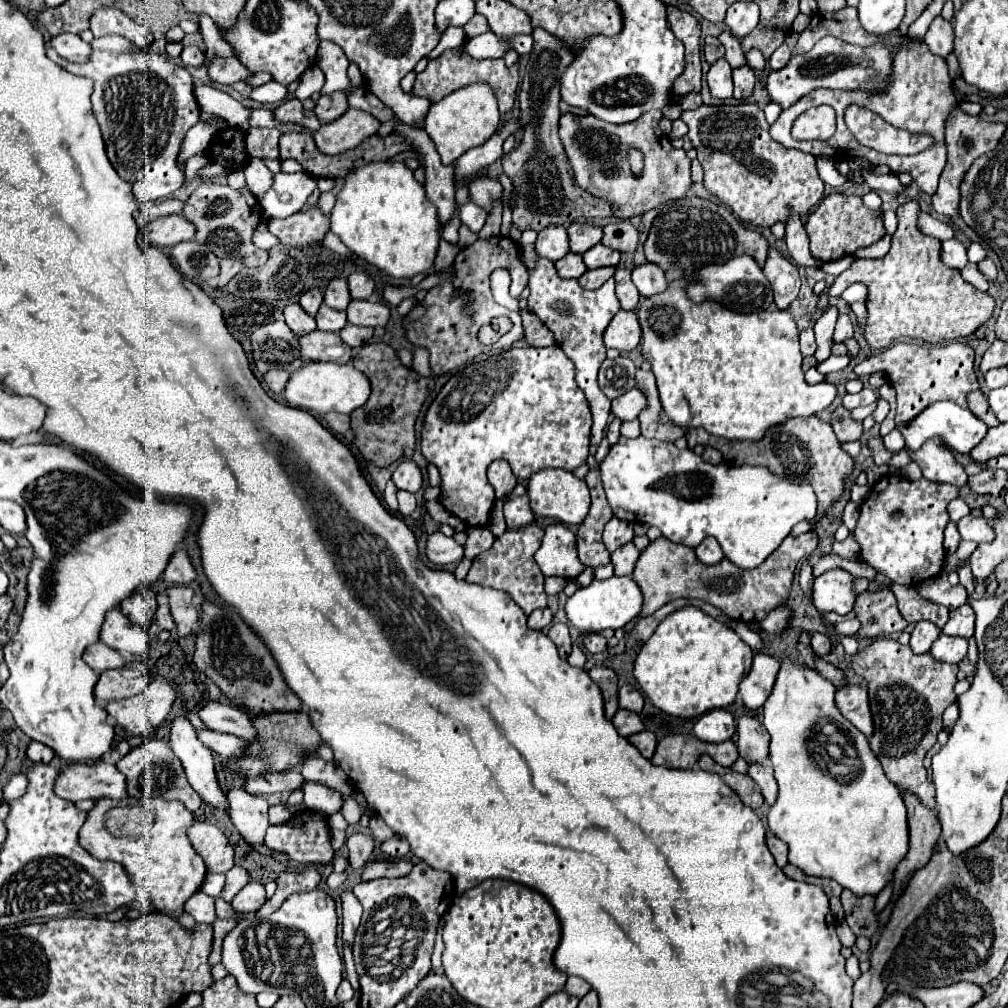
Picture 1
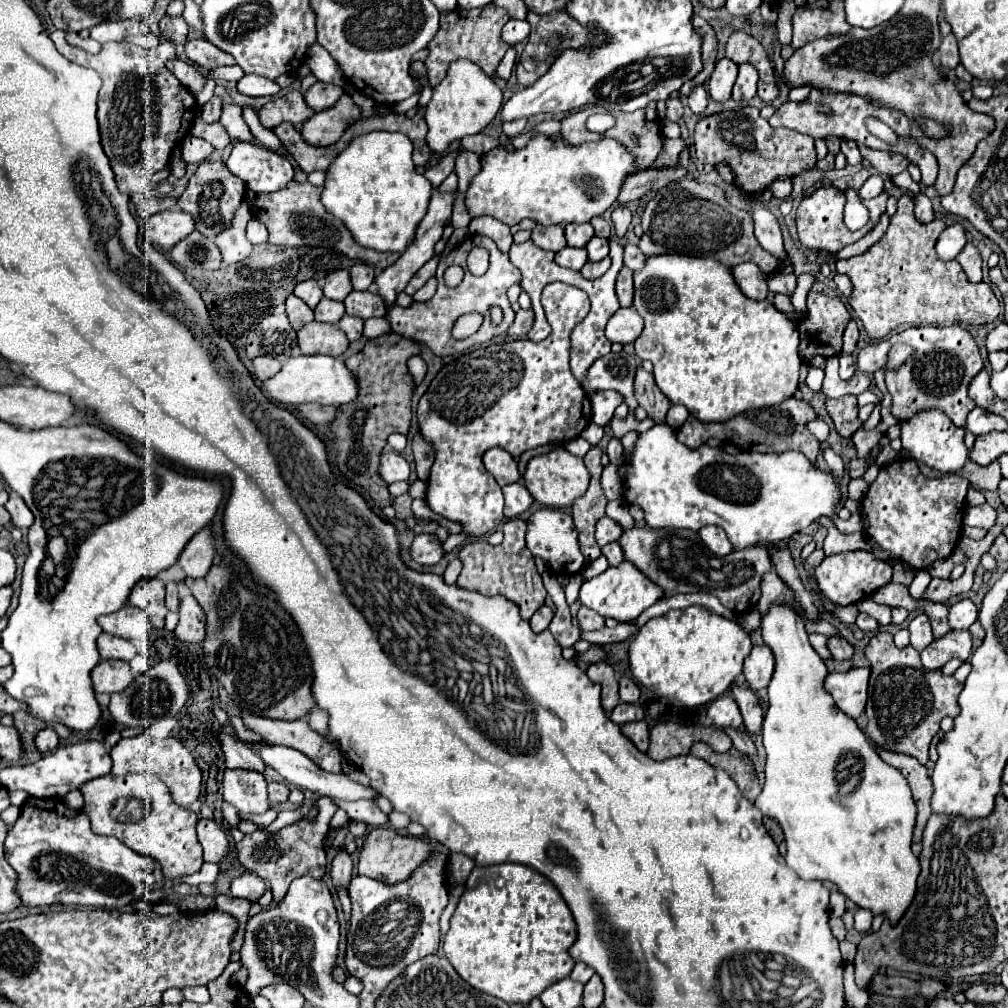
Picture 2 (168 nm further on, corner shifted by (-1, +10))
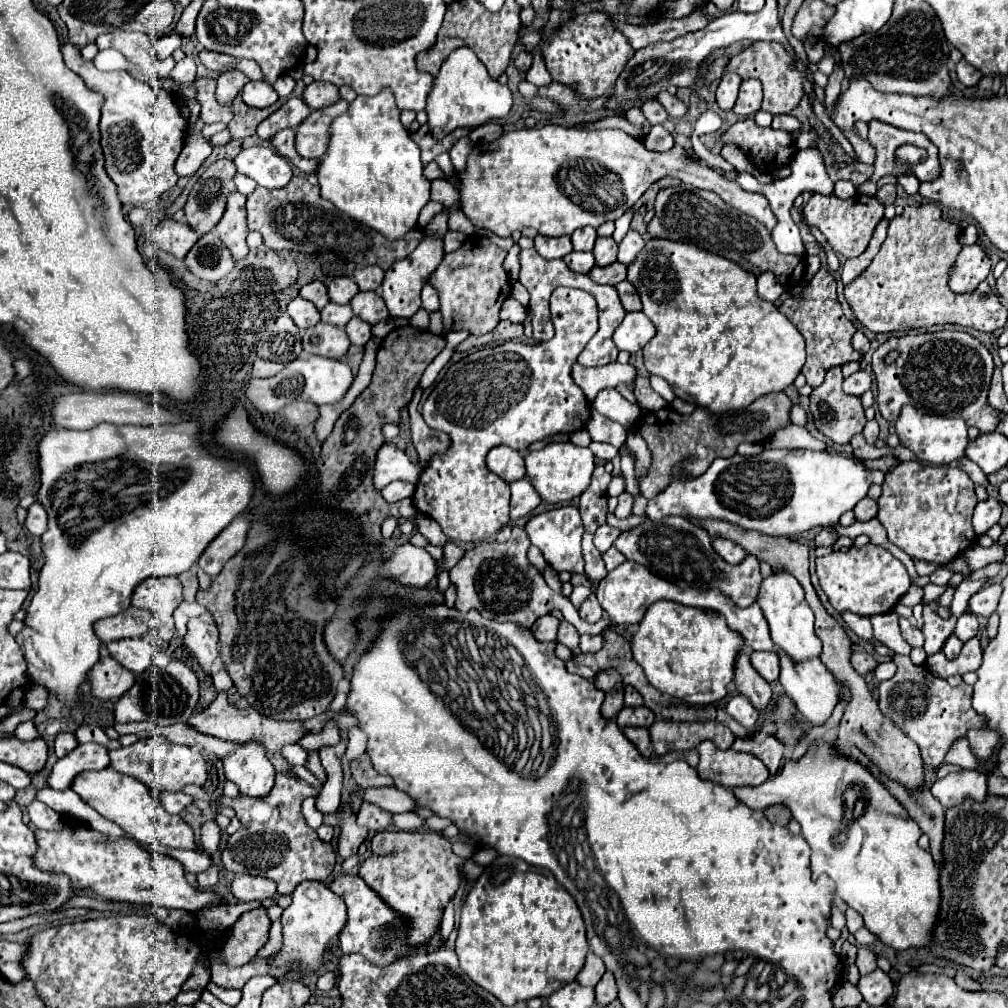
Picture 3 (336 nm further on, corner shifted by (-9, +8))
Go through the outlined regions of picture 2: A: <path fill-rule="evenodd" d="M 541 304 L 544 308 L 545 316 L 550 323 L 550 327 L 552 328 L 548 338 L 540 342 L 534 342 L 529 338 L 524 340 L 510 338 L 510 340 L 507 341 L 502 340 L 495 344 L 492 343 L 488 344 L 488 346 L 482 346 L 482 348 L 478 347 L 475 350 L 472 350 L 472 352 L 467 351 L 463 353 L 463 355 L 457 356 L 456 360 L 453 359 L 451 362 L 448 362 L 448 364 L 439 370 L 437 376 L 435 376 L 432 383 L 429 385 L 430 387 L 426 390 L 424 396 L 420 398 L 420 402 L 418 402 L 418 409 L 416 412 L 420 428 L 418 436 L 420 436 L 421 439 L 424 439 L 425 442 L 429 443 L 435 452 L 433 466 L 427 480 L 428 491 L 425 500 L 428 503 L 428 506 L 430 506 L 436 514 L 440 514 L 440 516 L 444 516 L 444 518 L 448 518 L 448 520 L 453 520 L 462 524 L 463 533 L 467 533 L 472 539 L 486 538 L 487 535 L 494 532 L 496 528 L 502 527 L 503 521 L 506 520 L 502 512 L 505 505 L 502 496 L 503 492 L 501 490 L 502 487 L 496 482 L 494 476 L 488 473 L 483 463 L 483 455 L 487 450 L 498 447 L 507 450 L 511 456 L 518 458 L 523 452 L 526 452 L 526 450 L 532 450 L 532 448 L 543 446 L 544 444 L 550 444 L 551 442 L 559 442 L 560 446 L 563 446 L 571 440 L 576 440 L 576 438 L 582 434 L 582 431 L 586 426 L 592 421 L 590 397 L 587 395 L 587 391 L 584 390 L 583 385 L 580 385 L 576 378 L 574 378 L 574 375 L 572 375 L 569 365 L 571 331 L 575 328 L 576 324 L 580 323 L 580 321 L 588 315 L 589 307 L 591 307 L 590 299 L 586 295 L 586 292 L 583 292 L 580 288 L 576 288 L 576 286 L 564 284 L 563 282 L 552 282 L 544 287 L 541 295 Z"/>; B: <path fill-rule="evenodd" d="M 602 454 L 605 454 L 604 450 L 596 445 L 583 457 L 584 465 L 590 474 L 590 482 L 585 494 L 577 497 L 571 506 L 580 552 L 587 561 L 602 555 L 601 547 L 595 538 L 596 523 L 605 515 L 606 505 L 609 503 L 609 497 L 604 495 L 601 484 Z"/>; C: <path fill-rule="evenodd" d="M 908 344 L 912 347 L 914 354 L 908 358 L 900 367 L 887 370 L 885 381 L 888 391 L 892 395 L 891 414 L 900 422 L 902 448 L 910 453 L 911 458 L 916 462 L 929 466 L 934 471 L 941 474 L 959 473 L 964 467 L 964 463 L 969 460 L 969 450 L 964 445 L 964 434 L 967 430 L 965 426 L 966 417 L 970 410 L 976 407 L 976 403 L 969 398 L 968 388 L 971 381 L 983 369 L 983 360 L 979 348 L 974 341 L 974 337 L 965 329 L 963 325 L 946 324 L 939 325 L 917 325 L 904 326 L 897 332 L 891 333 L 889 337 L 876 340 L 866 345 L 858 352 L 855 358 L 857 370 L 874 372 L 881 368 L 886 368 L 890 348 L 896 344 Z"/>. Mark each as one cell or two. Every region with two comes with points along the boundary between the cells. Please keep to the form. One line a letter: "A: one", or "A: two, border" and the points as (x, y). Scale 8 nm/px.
A: one
B: one
C: two, border (900, 422), (912, 417), (919, 411), (935, 408), (939, 409), (954, 424), (962, 427)

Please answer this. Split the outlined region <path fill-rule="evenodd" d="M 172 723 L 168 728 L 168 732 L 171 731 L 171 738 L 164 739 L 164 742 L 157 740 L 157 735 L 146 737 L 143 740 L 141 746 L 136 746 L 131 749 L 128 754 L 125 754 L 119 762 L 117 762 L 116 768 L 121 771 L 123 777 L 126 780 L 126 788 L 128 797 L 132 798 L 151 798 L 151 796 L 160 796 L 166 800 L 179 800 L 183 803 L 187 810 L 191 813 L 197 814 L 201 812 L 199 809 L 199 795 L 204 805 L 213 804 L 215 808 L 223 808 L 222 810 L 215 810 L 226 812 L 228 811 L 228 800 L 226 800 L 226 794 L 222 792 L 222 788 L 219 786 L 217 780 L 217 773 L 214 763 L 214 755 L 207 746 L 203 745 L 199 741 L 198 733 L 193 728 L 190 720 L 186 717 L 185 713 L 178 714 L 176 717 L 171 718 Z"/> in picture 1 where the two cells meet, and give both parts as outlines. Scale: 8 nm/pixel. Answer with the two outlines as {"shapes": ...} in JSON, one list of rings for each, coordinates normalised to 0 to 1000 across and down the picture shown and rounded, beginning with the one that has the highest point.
{"shapes":[[[[184,707],[177,708],[175,711],[170,712],[170,715],[171,717],[167,722],[167,726],[170,725],[170,732],[167,731],[167,737],[174,750],[178,751],[180,759],[182,759],[186,777],[193,783],[193,786],[198,788],[202,799],[205,799],[207,796],[213,802],[221,802],[220,804],[213,805],[221,807],[226,805],[226,794],[224,794],[224,788],[220,786],[220,782],[217,780],[212,749],[210,749],[209,744],[197,735],[196,727],[194,727],[193,722],[191,722]]],[[[156,729],[145,731],[140,740],[130,743],[116,756],[115,762],[120,765],[125,774],[127,791],[138,793],[140,790],[142,792],[159,790],[165,794],[178,794],[189,807],[199,806],[197,803],[198,788],[186,777],[178,751],[174,750],[166,733],[160,736],[160,734],[156,734],[156,731]]]]}

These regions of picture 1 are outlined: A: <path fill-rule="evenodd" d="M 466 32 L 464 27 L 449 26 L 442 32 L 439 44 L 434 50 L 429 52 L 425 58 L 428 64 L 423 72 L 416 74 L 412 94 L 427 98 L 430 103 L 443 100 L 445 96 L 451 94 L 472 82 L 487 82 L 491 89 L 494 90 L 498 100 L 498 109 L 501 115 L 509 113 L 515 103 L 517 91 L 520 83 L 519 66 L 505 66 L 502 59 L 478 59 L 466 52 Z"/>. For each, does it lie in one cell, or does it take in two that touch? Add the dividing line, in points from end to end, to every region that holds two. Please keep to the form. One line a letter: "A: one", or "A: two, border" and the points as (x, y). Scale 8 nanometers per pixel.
A: two, border (465, 43), (453, 49), (445, 49), (428, 62)

